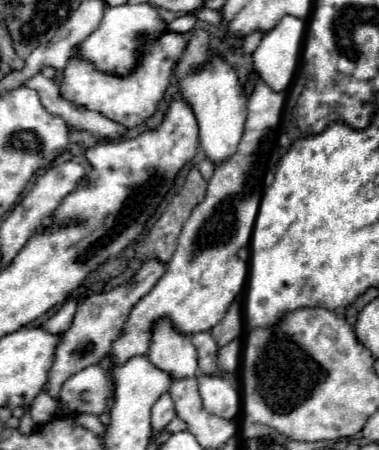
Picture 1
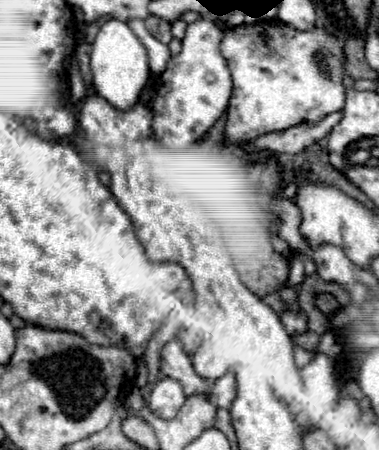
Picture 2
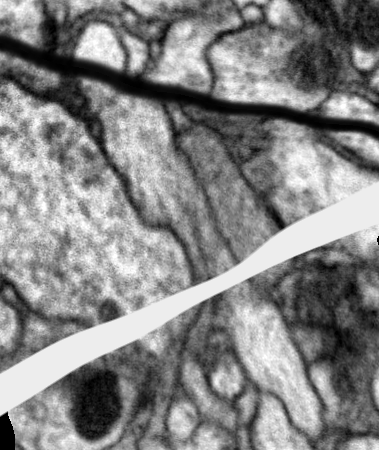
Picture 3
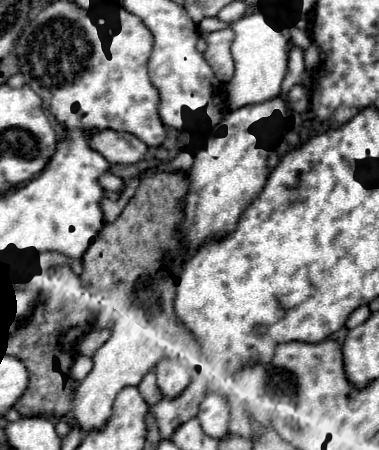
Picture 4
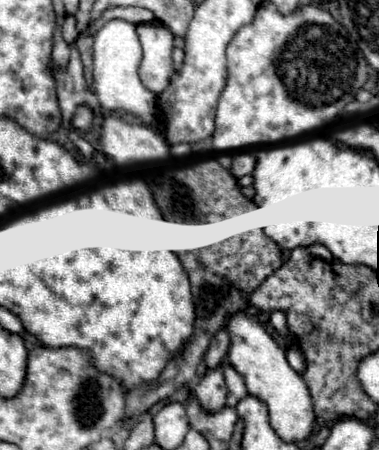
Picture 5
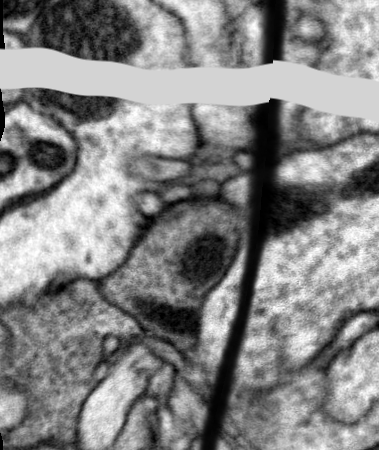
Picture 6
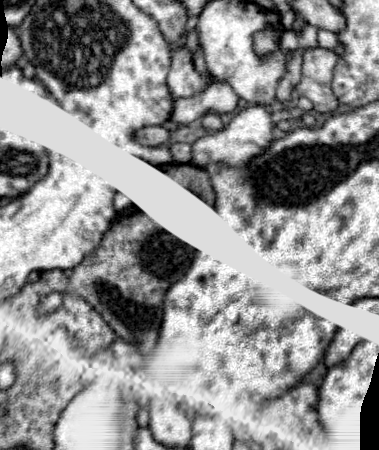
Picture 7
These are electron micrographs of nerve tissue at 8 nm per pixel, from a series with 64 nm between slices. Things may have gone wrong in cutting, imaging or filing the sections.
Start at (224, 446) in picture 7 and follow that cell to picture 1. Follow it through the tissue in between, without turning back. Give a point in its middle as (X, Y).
(217, 396)

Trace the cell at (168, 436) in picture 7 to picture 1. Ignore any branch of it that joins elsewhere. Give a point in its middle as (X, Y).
(174, 351)

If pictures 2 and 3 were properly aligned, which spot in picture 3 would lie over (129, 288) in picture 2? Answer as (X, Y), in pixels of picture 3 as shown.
(131, 273)

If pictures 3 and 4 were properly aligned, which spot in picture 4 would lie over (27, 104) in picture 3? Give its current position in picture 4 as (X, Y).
(342, 138)

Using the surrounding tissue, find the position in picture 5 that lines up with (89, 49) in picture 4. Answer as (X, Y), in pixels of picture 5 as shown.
(289, 62)

